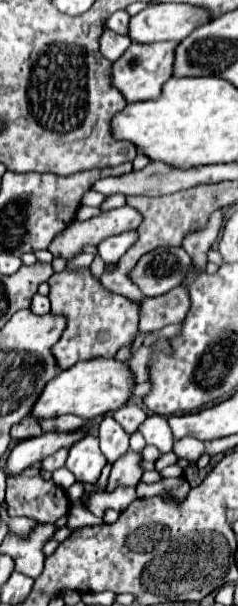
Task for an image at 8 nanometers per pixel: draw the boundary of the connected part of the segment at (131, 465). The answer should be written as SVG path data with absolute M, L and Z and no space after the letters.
M129 451L127 455L123 455L113 465L111 475L109 475L109 483L107 483L105 491L109 493L109 491L113 491L115 487L121 487L121 485L125 485L125 487L137 485L139 479L141 479L141 475L143 475L143 471L139 469L139 459L141 459L141 455L133 453L133 451Z

